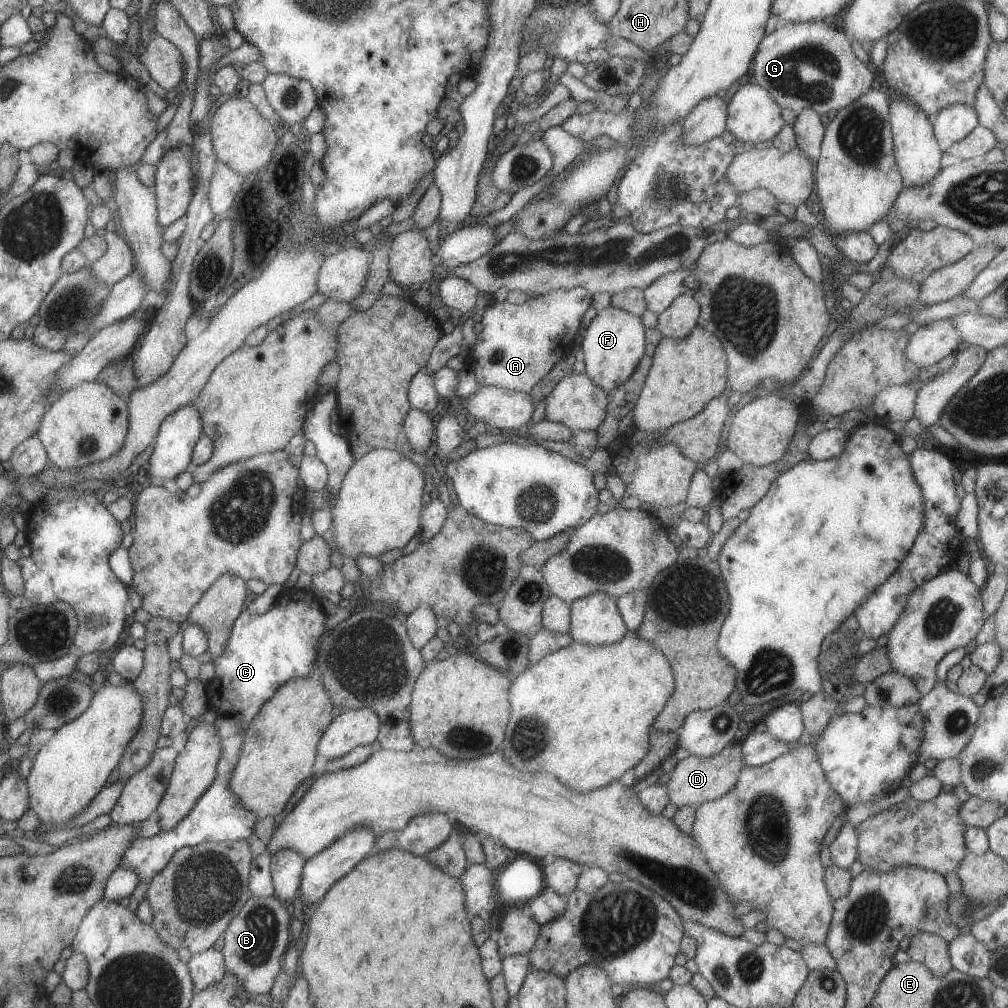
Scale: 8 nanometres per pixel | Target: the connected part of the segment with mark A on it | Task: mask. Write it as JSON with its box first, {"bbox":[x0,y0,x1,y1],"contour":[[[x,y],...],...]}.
{"bbox":[469,287,591,393],"contour":[[[581,287],[552,290],[544,295],[529,298],[518,305],[507,303],[507,301],[492,300],[483,310],[480,321],[482,330],[470,346],[473,362],[469,362],[469,368],[479,386],[491,385],[528,393],[553,368],[555,362],[569,352],[570,346],[576,338],[581,315],[589,308],[591,301],[591,292]]]}

